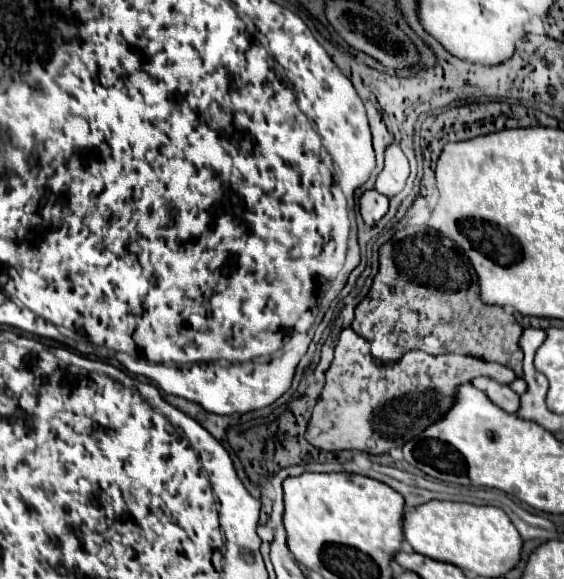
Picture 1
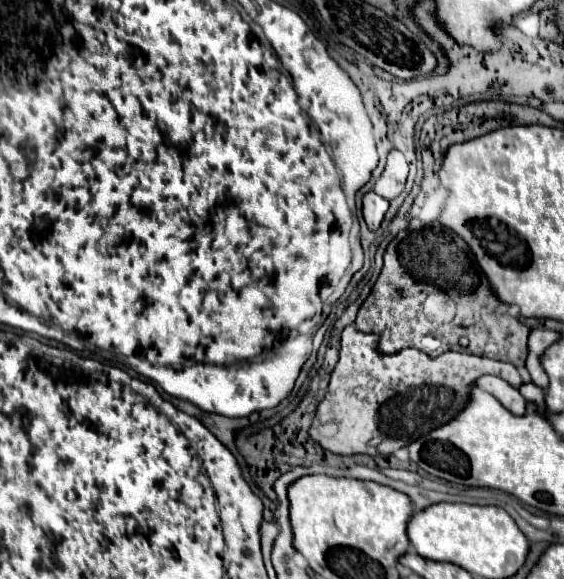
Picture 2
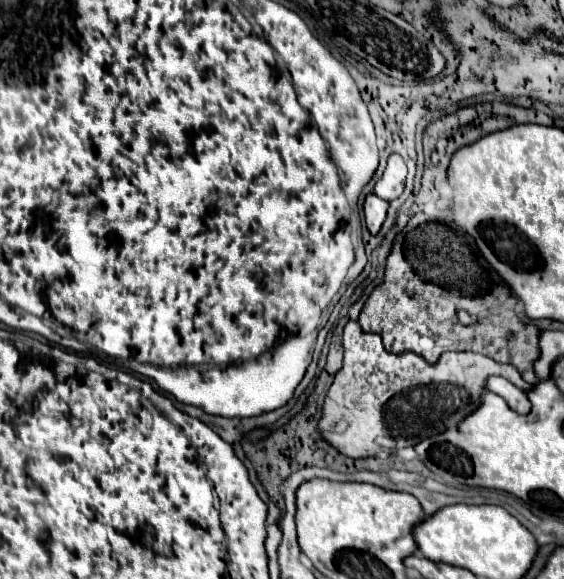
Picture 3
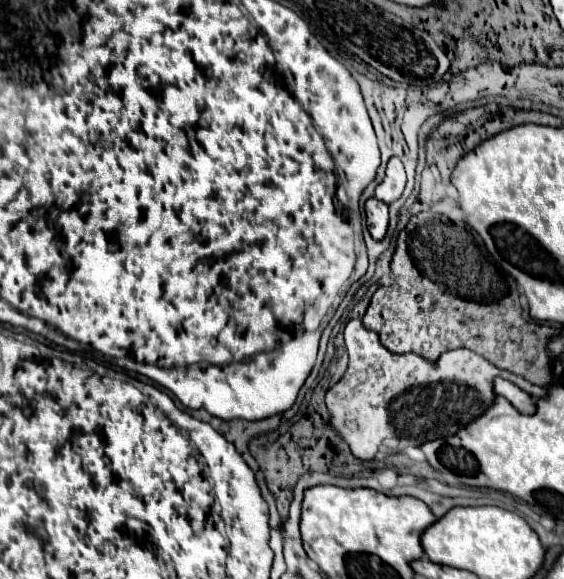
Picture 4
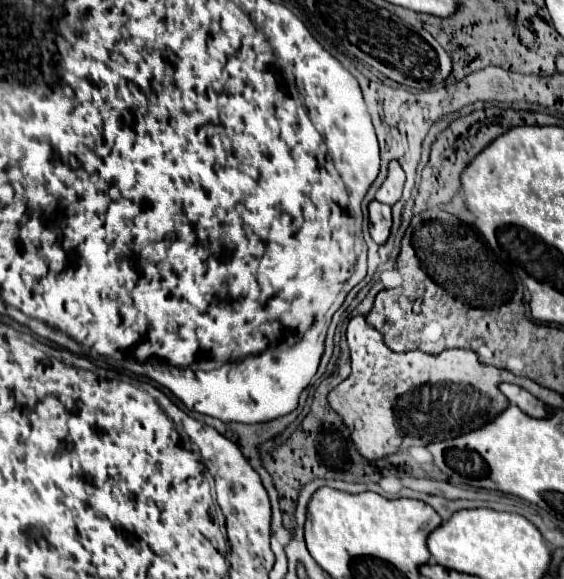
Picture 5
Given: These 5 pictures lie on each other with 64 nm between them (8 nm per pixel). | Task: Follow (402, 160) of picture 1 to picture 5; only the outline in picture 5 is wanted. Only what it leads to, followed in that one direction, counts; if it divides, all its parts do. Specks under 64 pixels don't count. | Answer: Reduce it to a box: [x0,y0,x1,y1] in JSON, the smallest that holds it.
[376,160,406,206]

